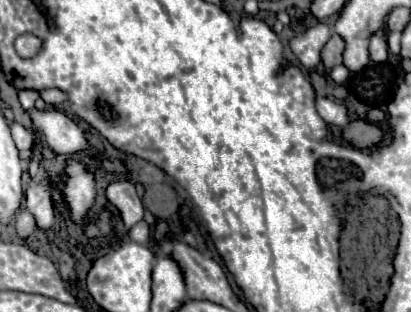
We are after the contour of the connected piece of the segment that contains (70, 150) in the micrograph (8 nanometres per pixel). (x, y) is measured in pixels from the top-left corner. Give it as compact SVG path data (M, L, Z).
M30 109L34 127L44 135L46 145L64 157L84 157L88 151L88 141L82 129L66 117L62 111L50 109L50 111L36 111Z

